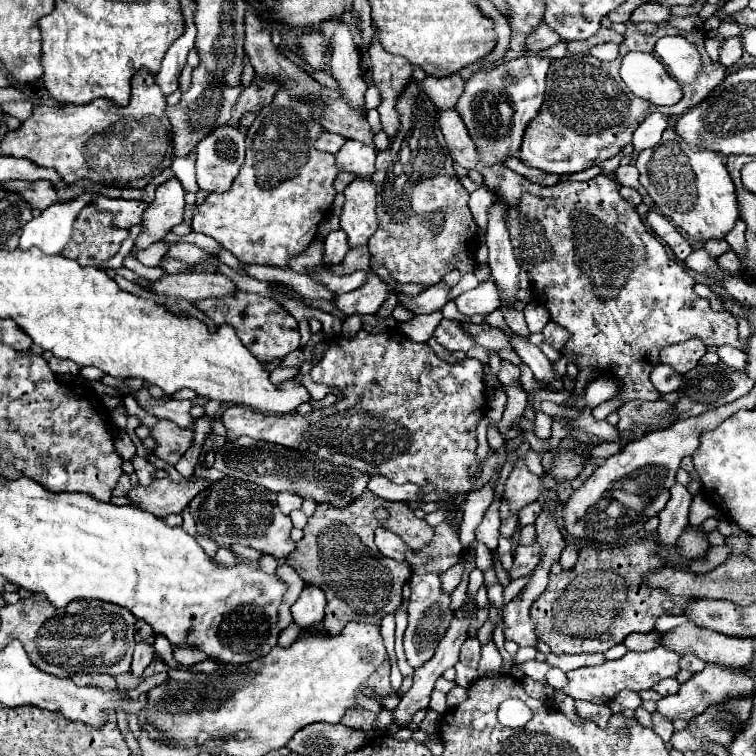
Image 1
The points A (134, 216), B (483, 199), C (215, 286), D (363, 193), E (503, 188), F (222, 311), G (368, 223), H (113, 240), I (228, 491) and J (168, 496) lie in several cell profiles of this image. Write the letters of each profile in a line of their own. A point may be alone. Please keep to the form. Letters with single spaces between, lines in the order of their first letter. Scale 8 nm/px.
A
B
C
D G
E
F
H
I
J

